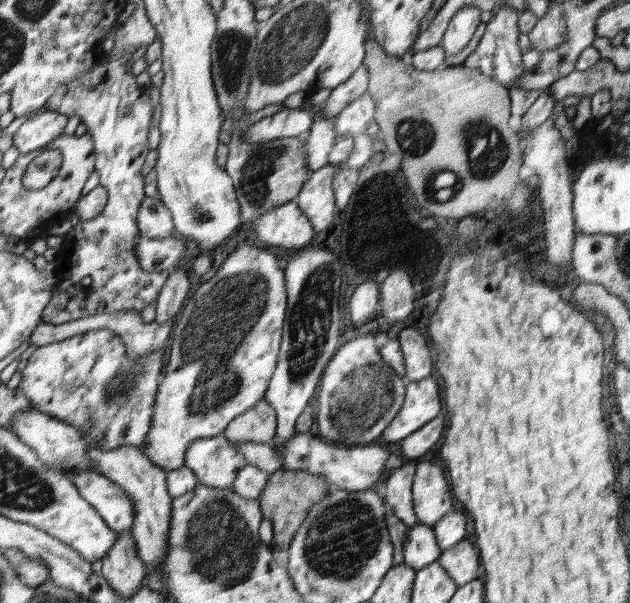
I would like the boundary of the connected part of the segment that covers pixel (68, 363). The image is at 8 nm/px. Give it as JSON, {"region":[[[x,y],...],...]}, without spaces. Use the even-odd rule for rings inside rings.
{"region":[[[111,328],[91,330],[38,348],[23,372],[19,390],[25,392],[35,408],[75,425],[84,434],[102,438],[101,428],[105,426],[105,444],[100,444],[103,448],[113,449],[129,444],[142,446],[154,427],[154,406],[162,387],[159,380],[165,375],[168,355],[168,351],[159,350],[142,357],[131,357],[124,338],[118,332]],[[109,410],[113,410],[115,416],[107,416]]]}

